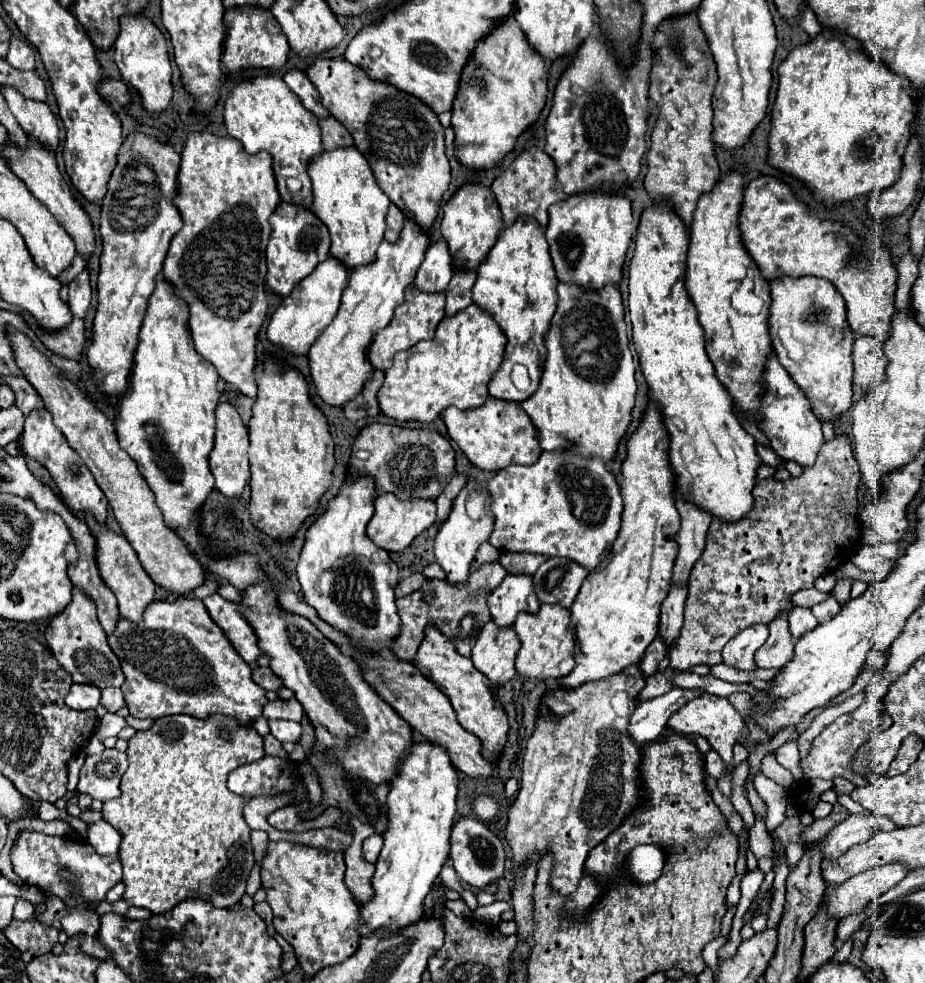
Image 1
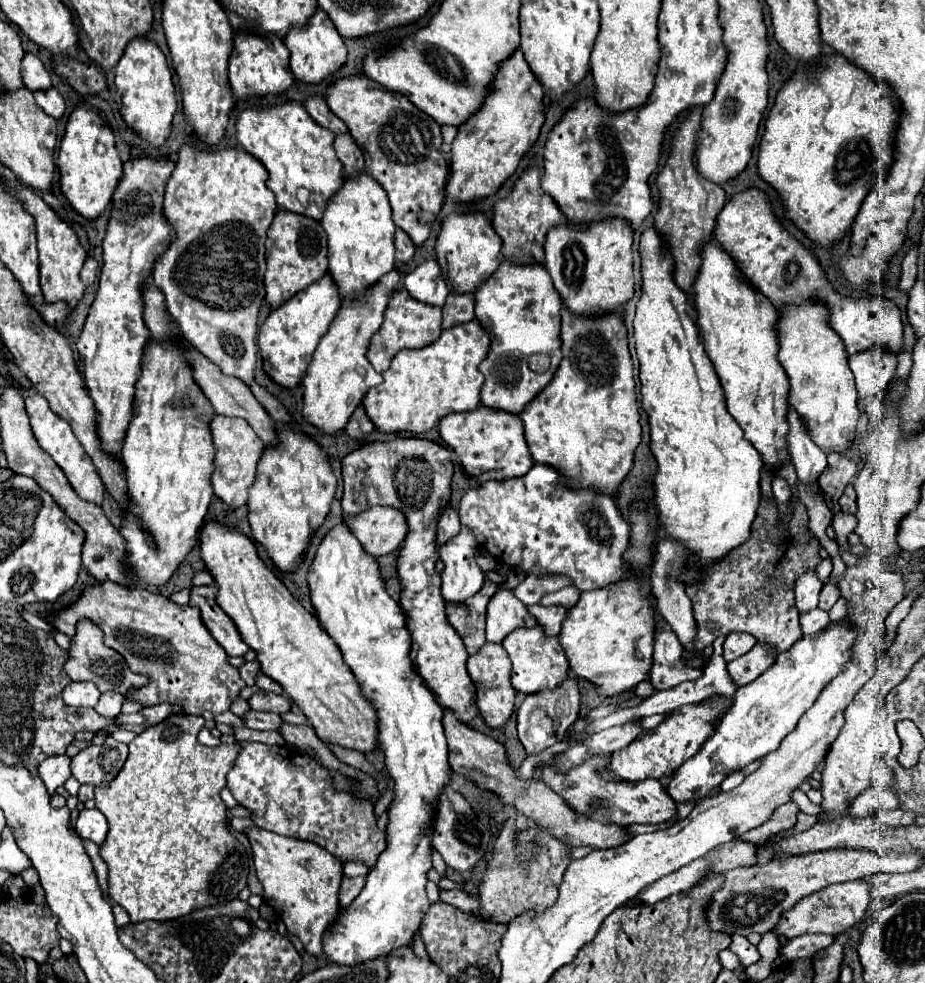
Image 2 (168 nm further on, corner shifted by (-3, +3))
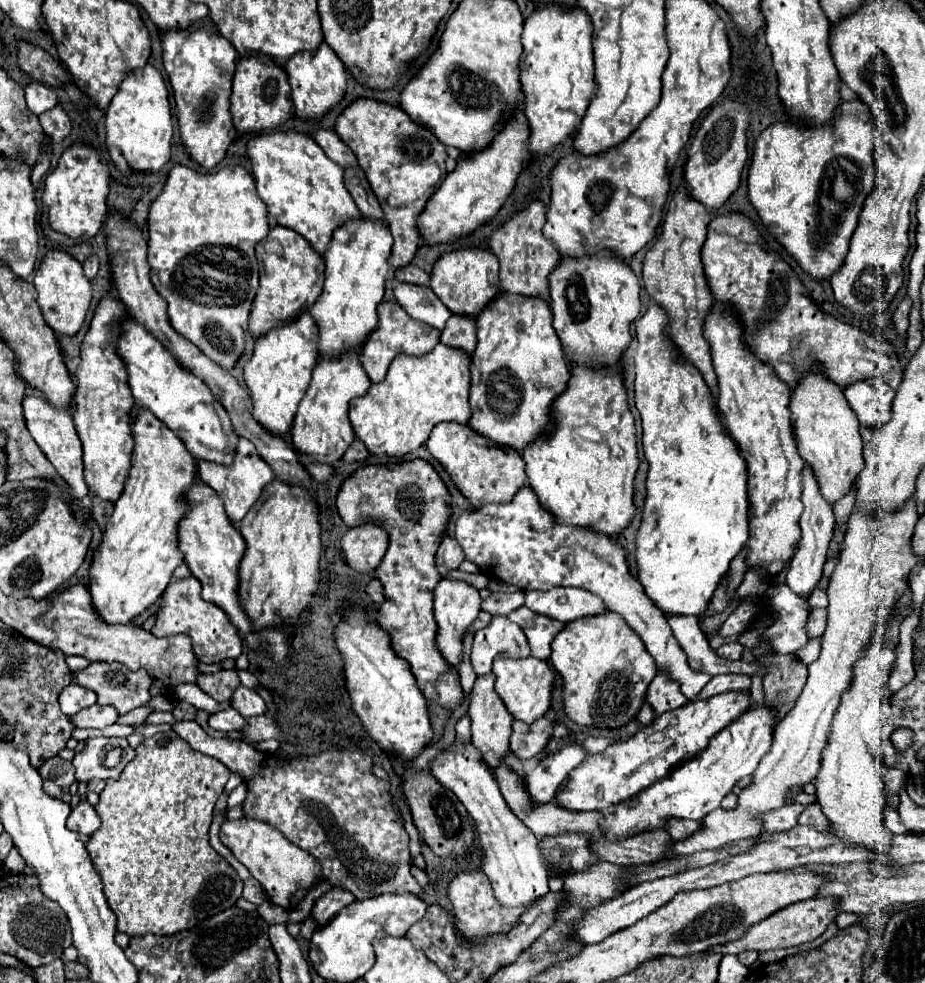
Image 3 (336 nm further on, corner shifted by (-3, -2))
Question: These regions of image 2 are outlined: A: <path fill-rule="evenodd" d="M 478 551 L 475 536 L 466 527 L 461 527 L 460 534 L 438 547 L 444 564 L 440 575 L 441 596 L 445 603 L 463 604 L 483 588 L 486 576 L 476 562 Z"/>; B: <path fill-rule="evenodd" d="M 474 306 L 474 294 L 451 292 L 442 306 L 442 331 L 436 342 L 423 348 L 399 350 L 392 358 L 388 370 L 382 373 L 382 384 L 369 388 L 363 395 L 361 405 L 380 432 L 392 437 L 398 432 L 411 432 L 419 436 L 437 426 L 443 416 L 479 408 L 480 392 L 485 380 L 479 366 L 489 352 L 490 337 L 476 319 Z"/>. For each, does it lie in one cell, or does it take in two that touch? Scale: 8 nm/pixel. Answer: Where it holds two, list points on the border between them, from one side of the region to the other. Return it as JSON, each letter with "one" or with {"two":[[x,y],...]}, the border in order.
{"A":"one","B":{"two":[[476,319],[459,323],[442,329]]}}

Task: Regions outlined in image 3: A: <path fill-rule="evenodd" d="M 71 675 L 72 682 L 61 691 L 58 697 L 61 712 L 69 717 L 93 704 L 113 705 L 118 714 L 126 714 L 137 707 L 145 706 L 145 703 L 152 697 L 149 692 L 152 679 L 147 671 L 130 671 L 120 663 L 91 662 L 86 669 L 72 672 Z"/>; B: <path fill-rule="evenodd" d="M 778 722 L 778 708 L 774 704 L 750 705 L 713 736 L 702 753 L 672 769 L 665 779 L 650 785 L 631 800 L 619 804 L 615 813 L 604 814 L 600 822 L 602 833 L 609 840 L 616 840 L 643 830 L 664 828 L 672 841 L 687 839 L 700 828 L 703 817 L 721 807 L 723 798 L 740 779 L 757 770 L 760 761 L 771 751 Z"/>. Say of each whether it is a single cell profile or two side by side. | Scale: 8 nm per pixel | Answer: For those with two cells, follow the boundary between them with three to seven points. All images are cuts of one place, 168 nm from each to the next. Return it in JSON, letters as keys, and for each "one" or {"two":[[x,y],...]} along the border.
{"A":{"two":[[71,682],[89,688],[96,696],[96,703]]},"B":{"two":[[700,821],[698,819],[670,816],[663,823],[664,827]]}}

